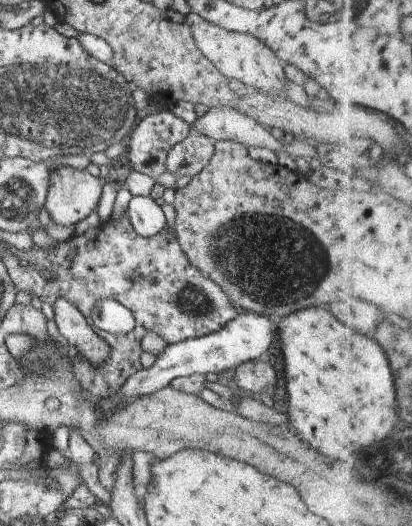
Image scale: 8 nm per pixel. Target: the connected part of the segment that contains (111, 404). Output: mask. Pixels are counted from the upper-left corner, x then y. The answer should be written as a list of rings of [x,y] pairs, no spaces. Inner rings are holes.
[[[258,311],[245,312],[231,319],[217,332],[190,338],[172,345],[167,344],[150,368],[141,368],[131,375],[114,395],[100,398],[95,403],[95,412],[100,418],[109,418],[120,406],[134,403],[139,398],[151,396],[152,393],[170,386],[170,382],[174,378],[192,374],[201,374],[204,377],[206,373],[217,374],[240,367],[246,362],[258,361],[267,355],[270,345],[274,343],[274,337],[278,339],[277,323],[267,314],[263,316]]]

